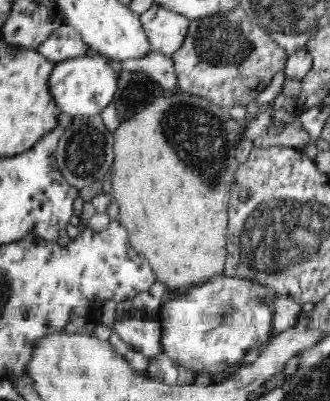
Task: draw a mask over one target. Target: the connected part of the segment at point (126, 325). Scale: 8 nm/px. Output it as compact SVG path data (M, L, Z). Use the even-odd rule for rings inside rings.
M126 318L116 322L114 329L120 338L152 361L165 354L164 325L161 321Z

